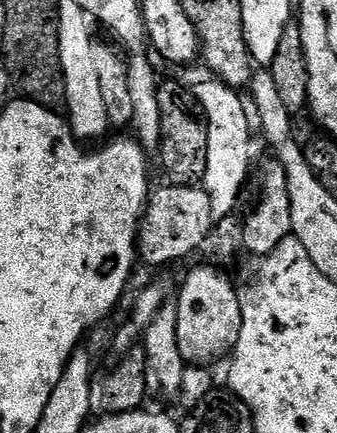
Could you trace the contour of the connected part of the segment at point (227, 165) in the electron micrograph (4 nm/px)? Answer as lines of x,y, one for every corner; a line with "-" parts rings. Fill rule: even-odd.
210,78
192,87
192,92
208,117
207,170
203,189
211,196
214,219
227,217
237,206
251,166
251,116
234,87
218,78

